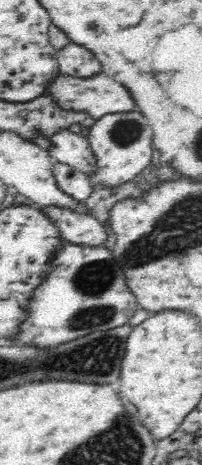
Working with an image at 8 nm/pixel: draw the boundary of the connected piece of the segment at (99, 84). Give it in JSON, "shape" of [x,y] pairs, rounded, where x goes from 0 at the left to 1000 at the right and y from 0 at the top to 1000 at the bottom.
{"shape":[[[292,148],[218,181],[218,198],[208,202],[228,211],[257,211],[297,237],[411,241],[411,245],[446,247],[470,258],[505,254],[515,247],[579,241],[644,241],[663,237],[668,224],[653,206],[634,202],[634,194],[594,176],[574,176],[554,163],[535,163],[525,155],[485,155],[485,159],[401,166],[356,163]]]}

